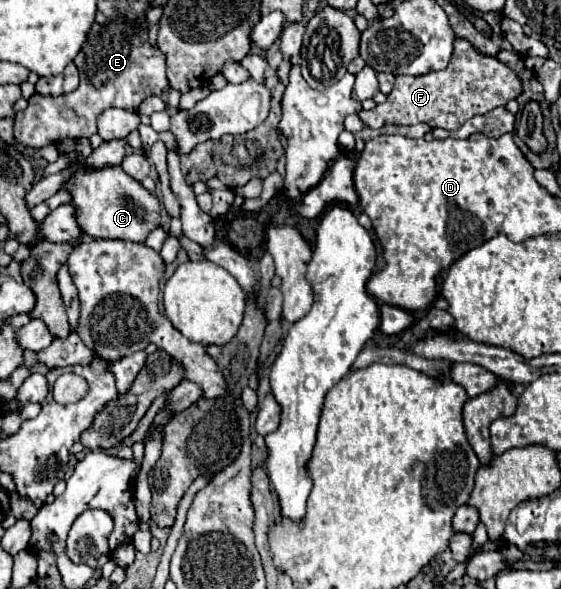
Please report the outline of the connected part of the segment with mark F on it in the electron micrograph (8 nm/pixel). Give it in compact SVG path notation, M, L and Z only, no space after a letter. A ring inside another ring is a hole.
M455 39L453 57L447 69L425 73L419 77L401 75L395 81L391 97L383 105L371 111L361 111L361 121L371 129L381 129L383 125L417 125L427 123L431 129L457 129L467 119L475 115L485 115L495 107L507 105L509 99L521 95L521 79L507 65L497 61L497 57L487 57L473 49L465 39Z

